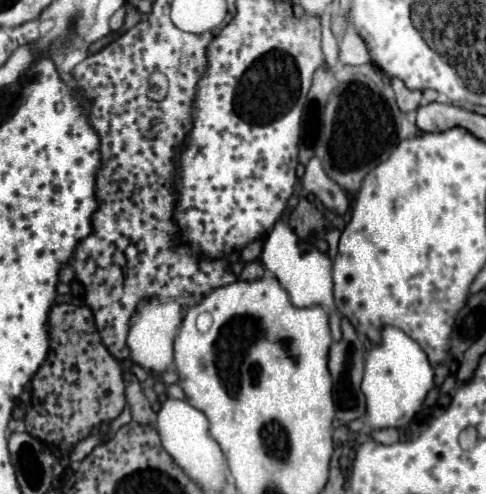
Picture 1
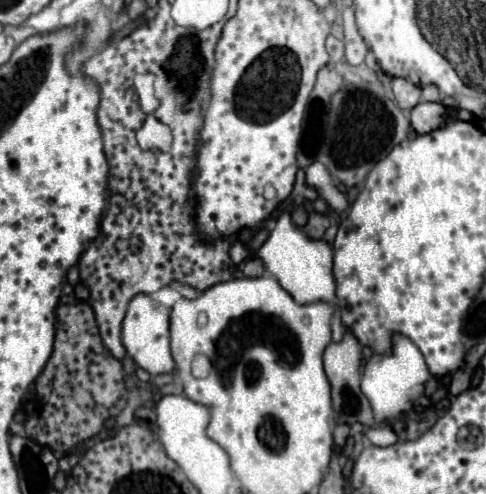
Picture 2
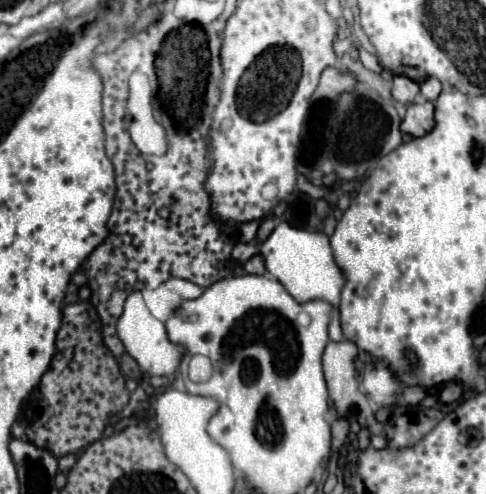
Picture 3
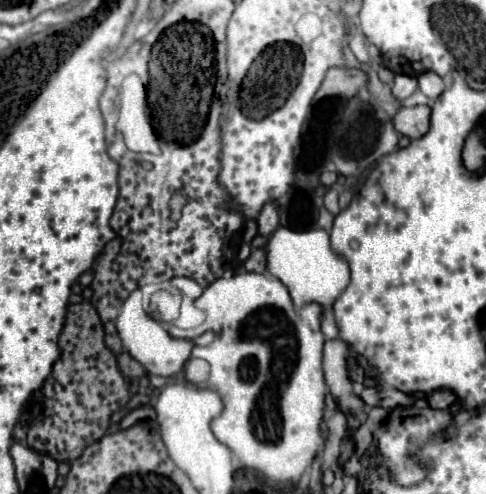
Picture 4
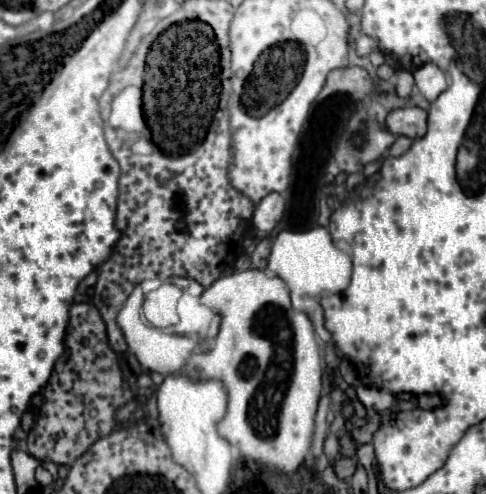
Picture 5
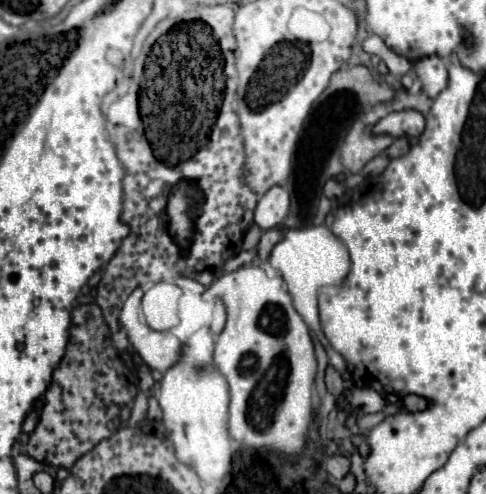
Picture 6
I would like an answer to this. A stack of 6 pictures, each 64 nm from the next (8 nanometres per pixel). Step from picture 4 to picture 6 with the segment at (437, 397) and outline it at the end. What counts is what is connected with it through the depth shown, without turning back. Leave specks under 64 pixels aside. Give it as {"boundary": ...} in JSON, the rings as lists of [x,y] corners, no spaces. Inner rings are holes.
{"boundary":[[[410,394],[410,396],[404,396],[404,406],[406,406],[406,410],[418,412],[418,410],[426,410],[428,408],[428,400],[424,400],[422,396]]]}

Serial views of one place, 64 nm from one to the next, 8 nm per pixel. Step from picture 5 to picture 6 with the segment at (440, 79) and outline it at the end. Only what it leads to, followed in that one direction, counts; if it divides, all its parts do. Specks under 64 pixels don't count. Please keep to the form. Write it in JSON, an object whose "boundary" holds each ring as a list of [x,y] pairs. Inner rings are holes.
{"boundary":[[[430,56],[428,60],[420,60],[412,68],[414,76],[420,80],[422,90],[428,94],[428,98],[436,98],[448,84],[448,70],[444,60]]]}

